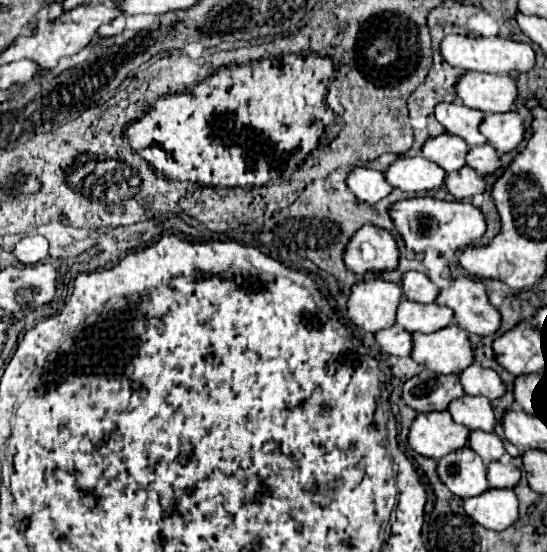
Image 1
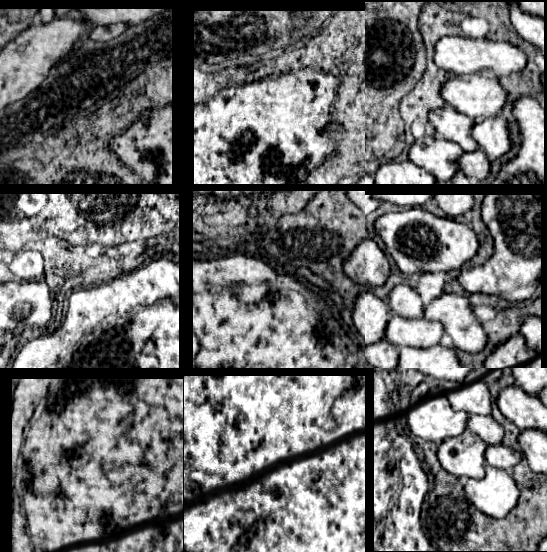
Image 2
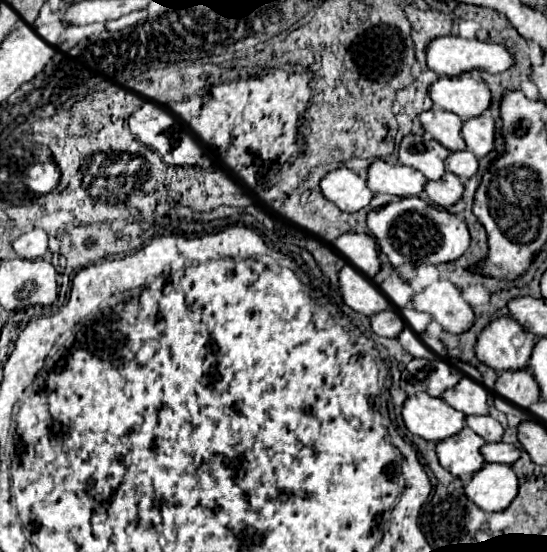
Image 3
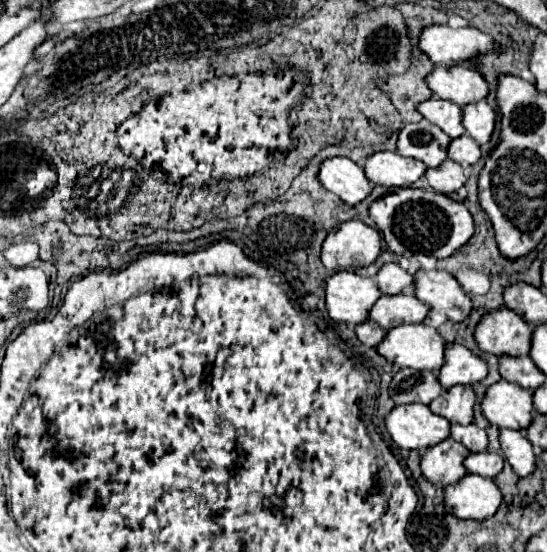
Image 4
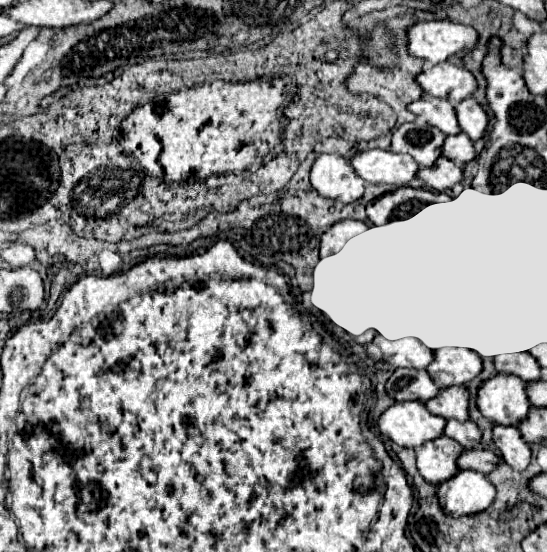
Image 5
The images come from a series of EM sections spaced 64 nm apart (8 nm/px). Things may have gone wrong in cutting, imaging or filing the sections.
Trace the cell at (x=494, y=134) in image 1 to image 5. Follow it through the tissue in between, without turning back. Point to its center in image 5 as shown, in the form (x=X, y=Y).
(x=473, y=119)

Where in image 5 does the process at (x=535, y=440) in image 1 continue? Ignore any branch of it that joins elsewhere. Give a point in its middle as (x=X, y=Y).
(x=503, y=399)

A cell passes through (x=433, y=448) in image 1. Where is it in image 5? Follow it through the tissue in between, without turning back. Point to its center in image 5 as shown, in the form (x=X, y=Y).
(x=409, y=425)

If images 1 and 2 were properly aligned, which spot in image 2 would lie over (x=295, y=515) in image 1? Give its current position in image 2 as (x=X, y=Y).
(x=291, y=506)

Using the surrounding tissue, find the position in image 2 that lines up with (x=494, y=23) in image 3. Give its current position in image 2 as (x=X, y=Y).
(x=496, y=21)

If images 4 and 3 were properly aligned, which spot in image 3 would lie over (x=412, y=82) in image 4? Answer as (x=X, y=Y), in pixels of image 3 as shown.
(x=406, y=90)

